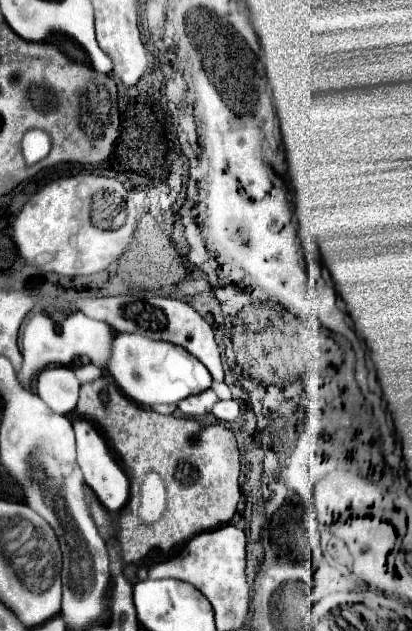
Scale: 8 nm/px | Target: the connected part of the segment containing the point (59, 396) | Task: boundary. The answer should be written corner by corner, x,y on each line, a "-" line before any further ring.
46,368
36,380
38,396
58,414
70,414
78,402
78,380
70,368

